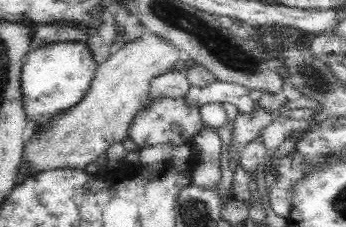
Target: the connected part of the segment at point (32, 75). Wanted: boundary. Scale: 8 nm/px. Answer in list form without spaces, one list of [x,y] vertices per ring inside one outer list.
[[[85,41],[43,44],[30,51],[25,57],[20,79],[27,119],[37,127],[81,101],[89,89],[97,66]]]

